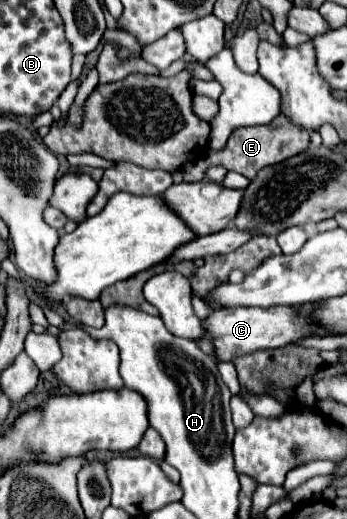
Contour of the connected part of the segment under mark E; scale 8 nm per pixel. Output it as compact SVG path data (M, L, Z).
M278 115L272 123L268 125L256 125L256 127L240 127L236 129L226 147L222 151L208 151L206 159L198 159L194 163L186 163L182 167L184 173L184 181L200 181L202 175L206 173L208 167L212 165L224 165L228 171L236 171L248 179L254 179L254 175L266 167L266 165L274 165L280 163L288 157L294 157L298 153L302 153L310 143L310 135L306 129L302 127L294 127L294 123L290 123L290 119L286 119L286 115Z

